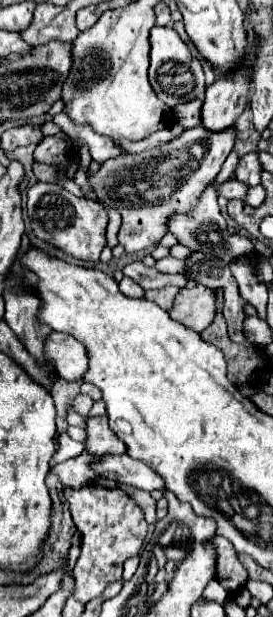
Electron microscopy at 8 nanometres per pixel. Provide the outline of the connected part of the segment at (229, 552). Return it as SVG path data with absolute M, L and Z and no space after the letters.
M216 535L214 543L218 549L218 575L216 575L216 579L220 581L220 585L226 591L230 591L230 597L234 597L236 591L240 591L248 581L246 569L242 567L240 559L238 559L238 551L234 549L234 545L228 539Z

